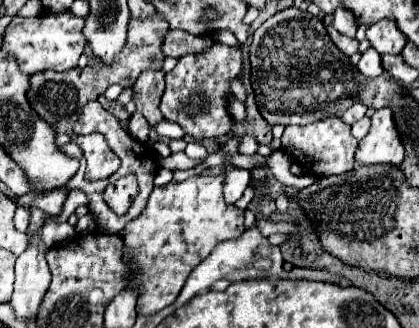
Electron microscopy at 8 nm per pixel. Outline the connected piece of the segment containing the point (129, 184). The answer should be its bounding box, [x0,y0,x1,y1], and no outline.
[104,175,138,213]

